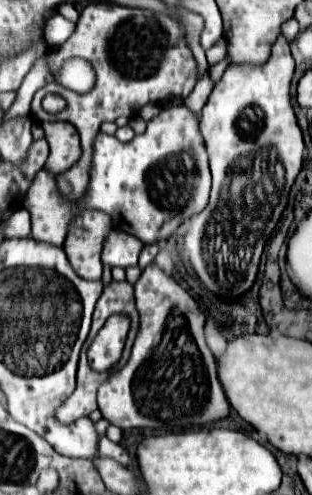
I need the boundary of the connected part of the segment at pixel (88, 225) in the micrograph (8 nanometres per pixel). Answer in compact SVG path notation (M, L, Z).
M83 209L69 223L69 231L63 243L63 251L81 279L101 279L101 251L103 237L113 229L111 217L95 209Z

